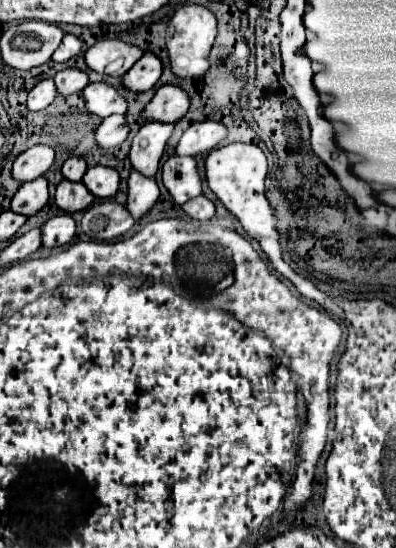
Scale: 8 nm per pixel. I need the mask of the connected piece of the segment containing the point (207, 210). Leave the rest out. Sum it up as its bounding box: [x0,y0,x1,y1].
[182,196,216,222]

